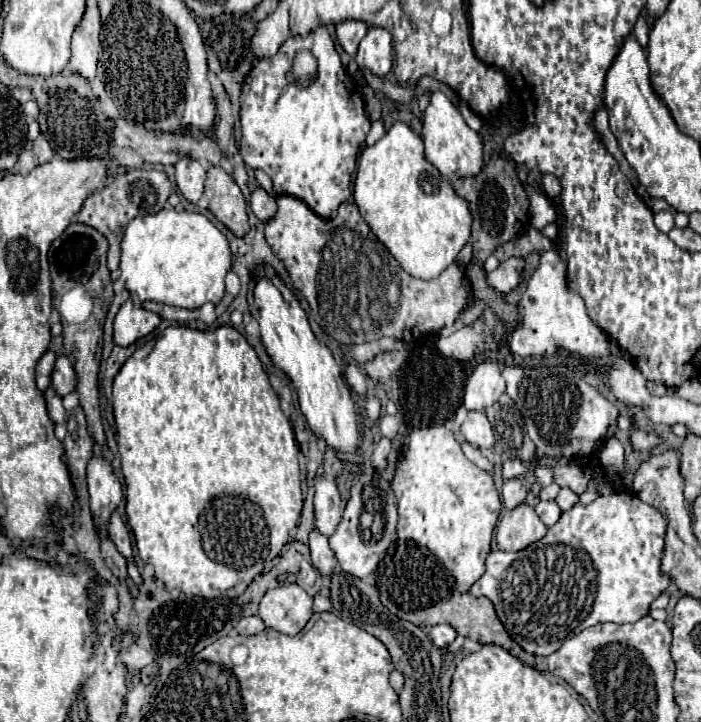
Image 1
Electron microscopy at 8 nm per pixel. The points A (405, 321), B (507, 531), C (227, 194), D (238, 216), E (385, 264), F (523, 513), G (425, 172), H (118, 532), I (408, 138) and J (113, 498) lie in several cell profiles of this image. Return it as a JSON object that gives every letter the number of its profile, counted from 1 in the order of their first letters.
{"A":1,"B":2,"C":3,"D":3,"E":1,"F":2,"G":4,"H":5,"I":4,"J":6}

